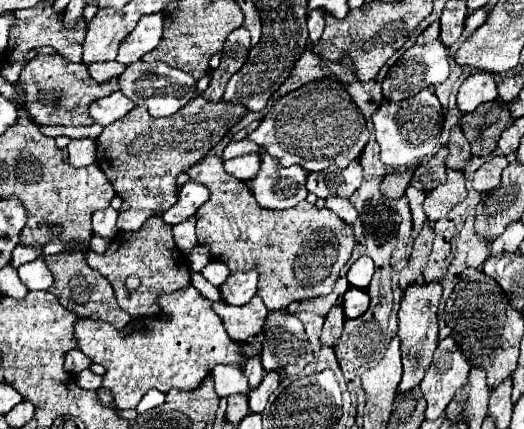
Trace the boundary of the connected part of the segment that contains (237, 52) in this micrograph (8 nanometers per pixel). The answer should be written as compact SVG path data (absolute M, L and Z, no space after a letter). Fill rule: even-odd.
M240 27L228 35L224 49L222 49L222 53L228 55L228 59L222 57L220 67L212 71L212 81L210 81L208 89L202 93L206 99L210 99L210 101L222 99L228 79L246 63L250 47L252 47L250 45L250 33L244 27Z

